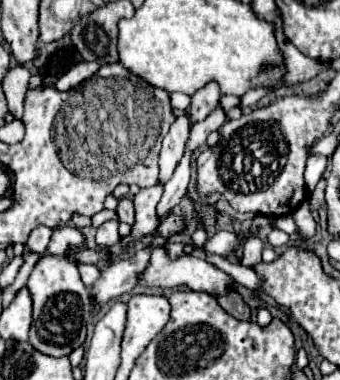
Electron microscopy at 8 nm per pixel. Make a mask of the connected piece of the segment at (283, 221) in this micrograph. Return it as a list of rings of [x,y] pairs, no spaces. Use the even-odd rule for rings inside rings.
[[[291,214],[278,217],[277,220],[274,220],[274,223],[272,223],[273,228],[280,229],[282,231],[285,231],[289,235],[294,234],[297,232],[297,227],[294,223],[293,217]]]

